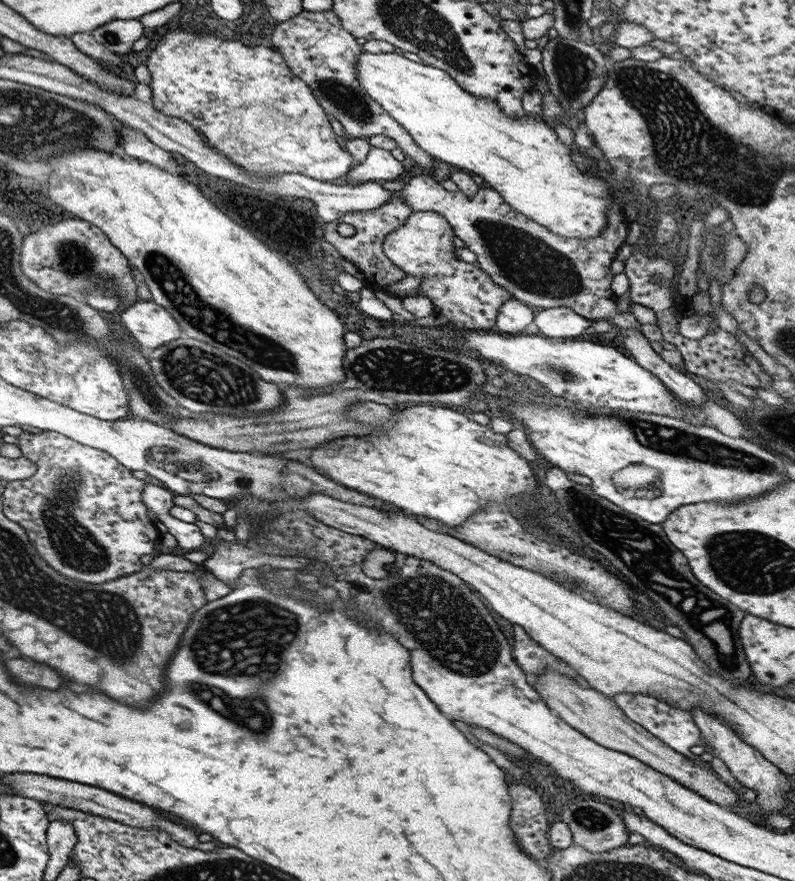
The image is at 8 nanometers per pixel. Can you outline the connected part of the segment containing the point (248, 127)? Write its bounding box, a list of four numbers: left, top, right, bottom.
[146,26,357,181]

